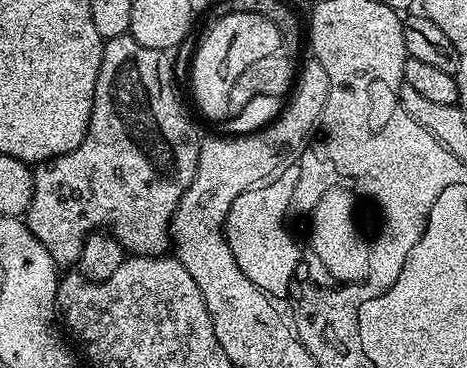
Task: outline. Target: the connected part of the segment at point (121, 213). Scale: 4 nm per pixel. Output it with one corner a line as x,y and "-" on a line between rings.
128,33
103,42
92,117
84,141
72,153
47,159
33,168
32,201
24,222
55,263
77,264
84,241
103,229
131,256
160,255
171,246
170,222
180,205
180,197
184,197
188,185
192,185
192,177
196,177
200,134
178,100
170,58
165,51
140,45

